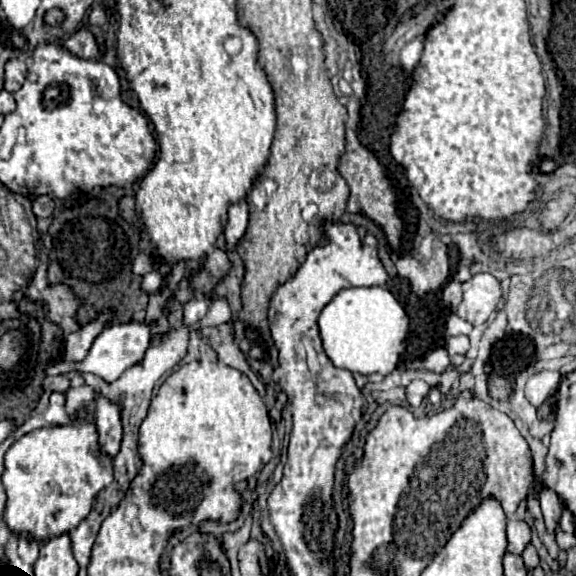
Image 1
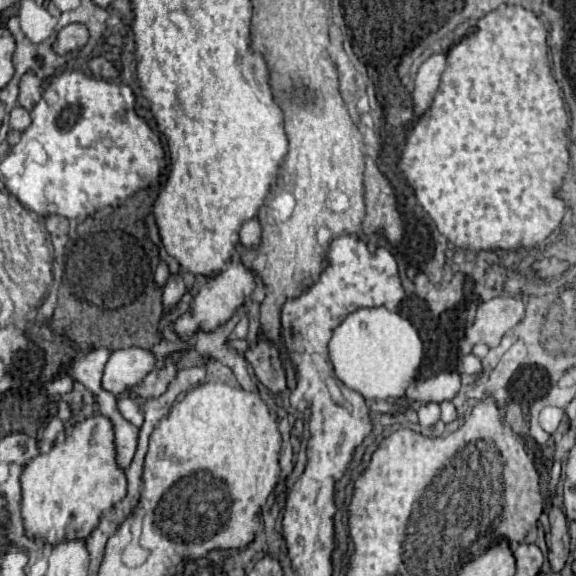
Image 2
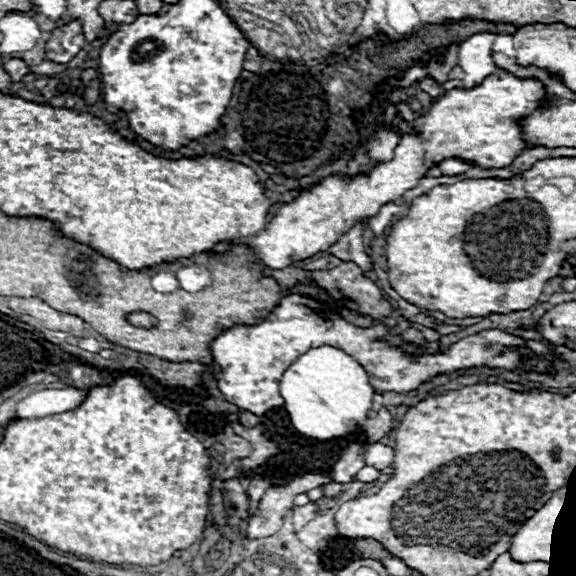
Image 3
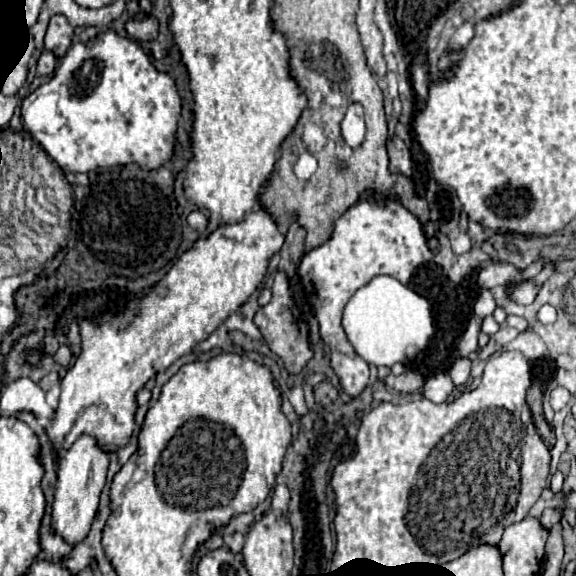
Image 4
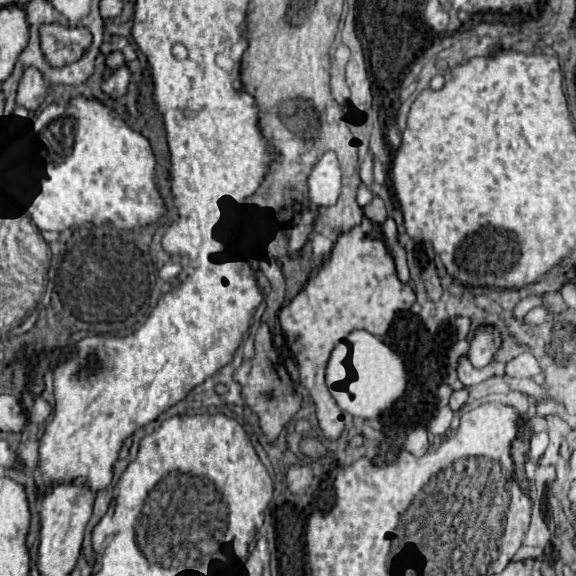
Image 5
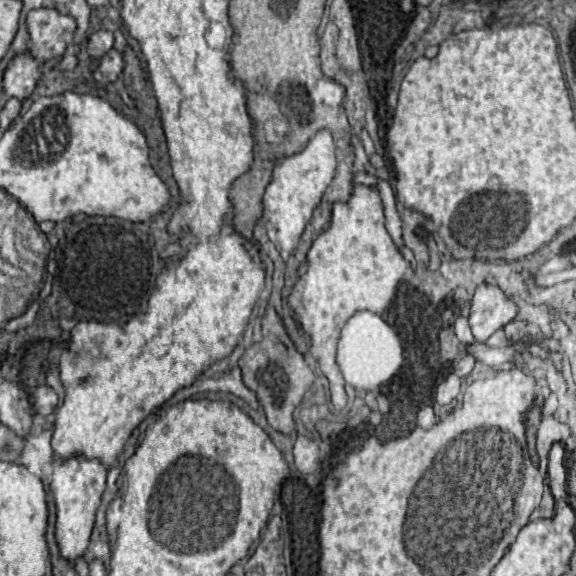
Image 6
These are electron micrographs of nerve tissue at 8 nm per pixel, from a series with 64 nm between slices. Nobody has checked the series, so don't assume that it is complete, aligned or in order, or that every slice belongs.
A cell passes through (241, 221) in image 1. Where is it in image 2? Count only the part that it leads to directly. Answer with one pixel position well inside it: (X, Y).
(250, 238)

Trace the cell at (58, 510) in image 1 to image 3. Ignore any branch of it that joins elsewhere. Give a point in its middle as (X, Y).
(483, 126)

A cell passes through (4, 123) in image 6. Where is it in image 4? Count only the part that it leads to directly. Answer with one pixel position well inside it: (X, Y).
(47, 63)

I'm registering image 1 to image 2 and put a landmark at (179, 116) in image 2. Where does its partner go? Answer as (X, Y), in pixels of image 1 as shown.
(161, 95)

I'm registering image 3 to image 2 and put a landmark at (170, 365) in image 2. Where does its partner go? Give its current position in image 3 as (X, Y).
(370, 194)

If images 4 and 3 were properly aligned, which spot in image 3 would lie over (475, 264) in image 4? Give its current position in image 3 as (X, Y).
(251, 465)

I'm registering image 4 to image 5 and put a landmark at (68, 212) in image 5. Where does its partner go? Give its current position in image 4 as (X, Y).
(91, 154)

